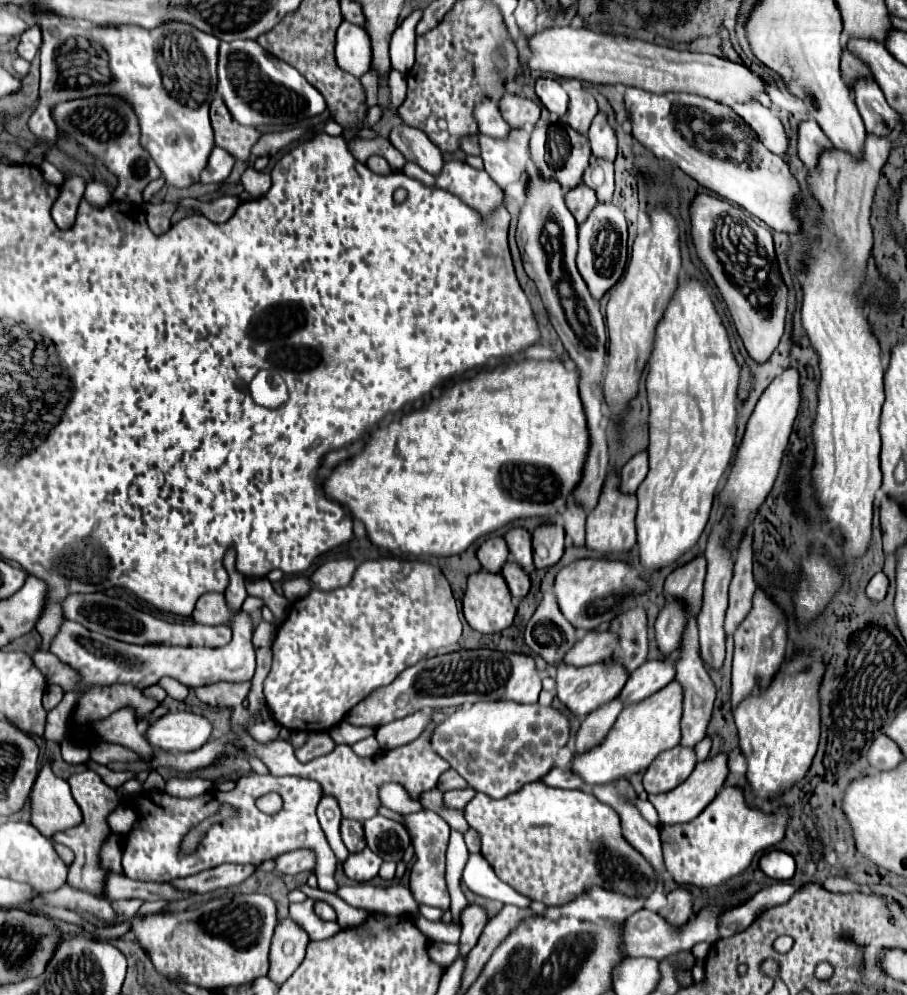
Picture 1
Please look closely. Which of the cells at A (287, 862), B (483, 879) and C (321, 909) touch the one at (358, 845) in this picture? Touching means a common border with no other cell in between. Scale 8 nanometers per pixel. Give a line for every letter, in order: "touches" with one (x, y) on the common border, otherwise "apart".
A: apart
B: apart
C: apart

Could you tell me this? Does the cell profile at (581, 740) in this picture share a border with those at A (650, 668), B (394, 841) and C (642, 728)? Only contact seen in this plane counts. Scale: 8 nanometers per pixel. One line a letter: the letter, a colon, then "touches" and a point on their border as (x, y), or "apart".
A: touches (621, 702)
B: apart
C: touches (603, 736)

